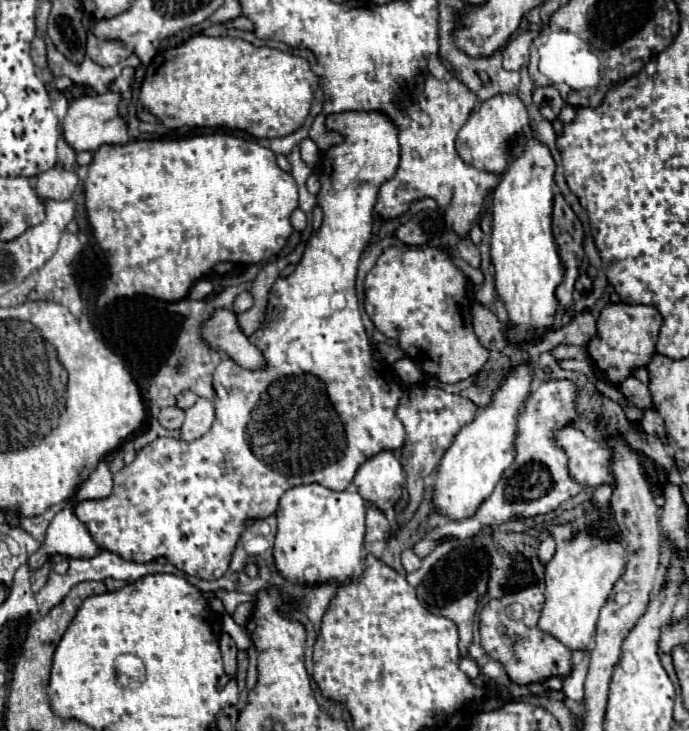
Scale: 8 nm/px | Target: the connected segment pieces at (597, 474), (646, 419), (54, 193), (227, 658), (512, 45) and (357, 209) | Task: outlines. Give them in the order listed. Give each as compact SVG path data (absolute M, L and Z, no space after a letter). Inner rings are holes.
M564 427L558 431L556 443L568 453L570 475L588 487L614 485L610 471L612 451L598 441L588 439L580 429Z
M654 407L644 409L644 415L642 415L640 425L642 425L642 429L644 429L648 435L660 437L662 441L666 439L666 427L664 427L664 419L660 417L660 413L656 413L656 409L654 409Z
M56 165L42 175L38 175L36 183L36 193L42 199L54 199L54 201L64 201L70 199L74 189L78 185L78 175L74 171L64 169L62 165Z
M222 633L220 637L220 653L224 657L224 669L228 671L230 677L236 675L236 643L228 633Z
M525 31L516 35L502 51L504 57L504 69L508 71L520 71L522 67L528 65L528 49L530 43L539 36L537 31Z
M346 111L346 113L338 113L338 115L328 115L326 117L326 127L330 131L336 131L344 137L342 143L330 147L324 155L322 155L322 171L320 171L320 193L318 193L318 205L322 207L324 213L324 221L322 227L316 235L310 237L306 251L298 263L298 267L294 269L292 275L284 277L284 279L276 279L272 291L270 291L270 299L268 299L268 311L266 311L266 321L264 327L260 327L254 335L250 335L252 345L256 345L264 357L268 367L264 371L249 371L240 368L232 359L224 360L217 367L214 373L214 386L222 385L226 395L224 397L216 397L214 405L216 405L216 421L212 425L212 429L196 439L196 441L182 441L182 439L172 439L172 437L160 437L156 441L152 441L150 445L146 445L144 449L140 449L134 457L134 461L130 465L126 465L122 471L118 471L114 475L114 491L110 493L110 497L100 500L80 501L80 505L76 505L76 517L86 525L86 529L92 533L92 539L96 541L96 545L100 545L100 549L106 549L110 553L116 553L118 557L124 557L126 561L140 561L140 563L148 563L154 561L158 557L166 557L172 565L176 565L180 571L184 571L186 575L194 575L200 579L220 579L232 559L232 553L236 549L236 541L240 539L240 535L244 533L246 519L264 519L268 515L272 515L278 509L278 501L284 495L284 491L298 487L298 485L310 485L310 483L320 483L328 489L334 491L344 491L358 467L370 459L372 455L384 451L384 449L398 449L404 443L404 425L400 423L400 419L396 417L396 407L402 399L402 389L400 385L396 385L394 375L390 375L390 367L386 367L382 361L378 361L374 357L374 345L368 339L364 325L362 325L362 317L358 311L358 301L356 301L356 293L354 293L354 281L356 281L356 271L358 271L358 261L360 255L364 251L364 247L368 245L368 239L372 235L372 221L374 221L374 207L376 207L376 199L378 199L378 191L380 187L394 177L398 163L400 163L400 143L398 143L398 129L396 123L380 113L380 111Z

